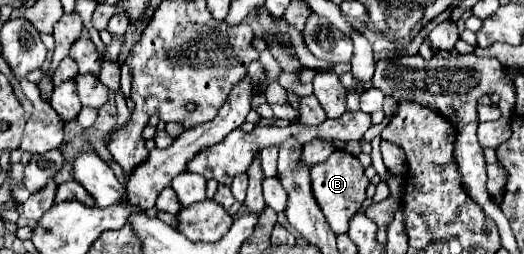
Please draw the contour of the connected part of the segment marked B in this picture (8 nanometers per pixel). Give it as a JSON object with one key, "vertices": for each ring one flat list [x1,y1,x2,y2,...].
{"vertices":[[335,150,327,158,327,162,311,166,311,188,315,192,315,200,319,202,319,208,323,210,325,220,335,234,347,232,347,222,351,214,355,214,365,202,365,190,369,186,369,180,365,178,363,170,365,168,361,166,361,162,345,150]]}

